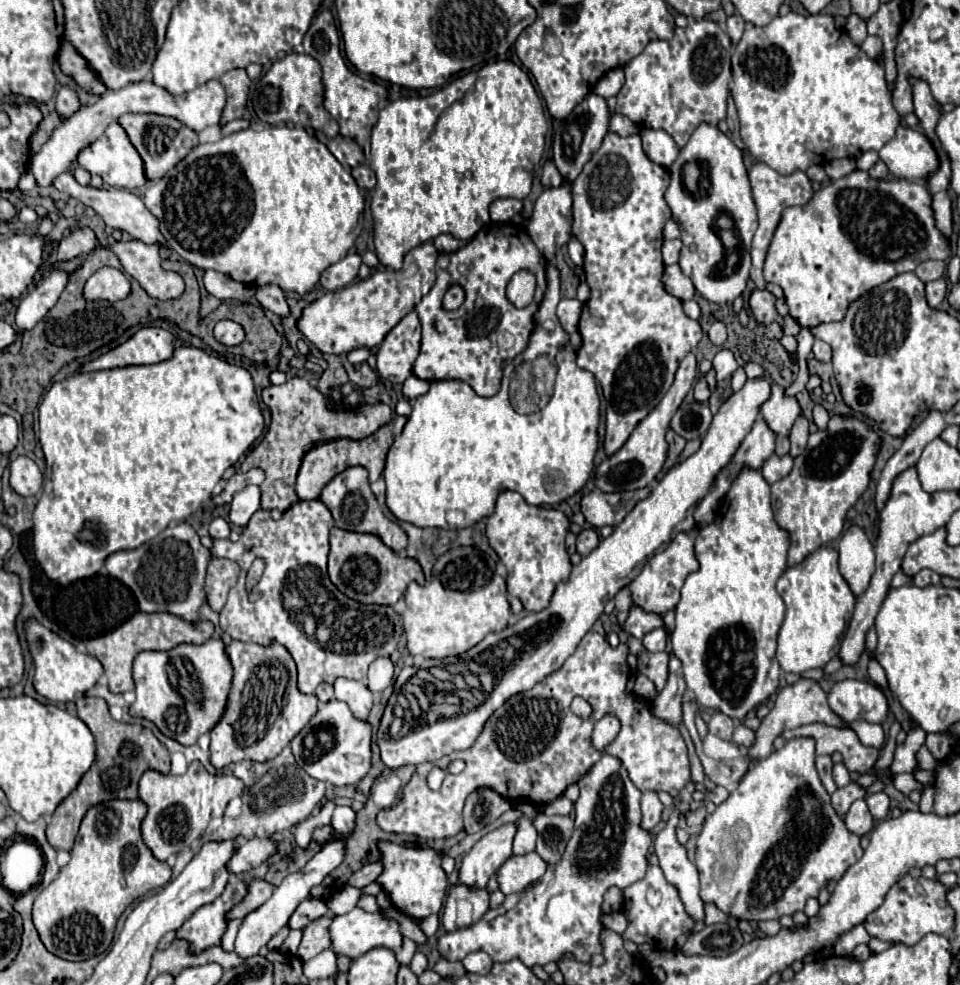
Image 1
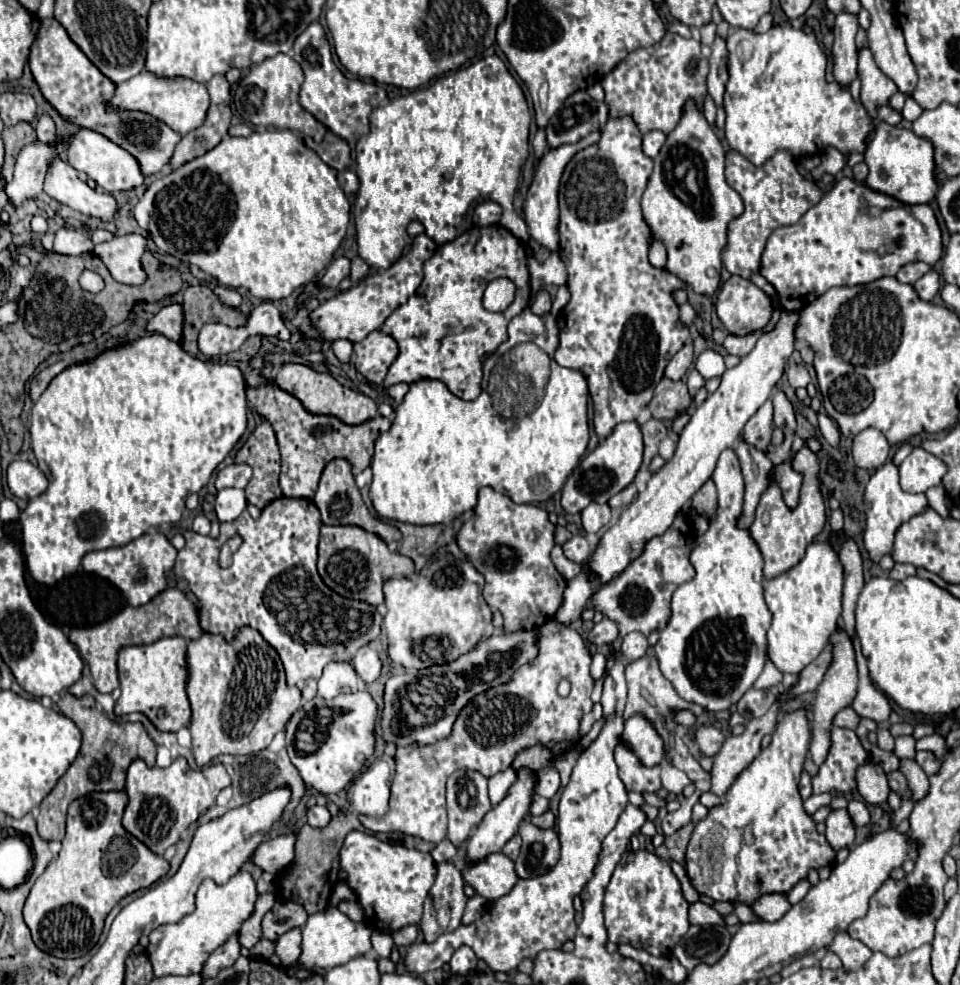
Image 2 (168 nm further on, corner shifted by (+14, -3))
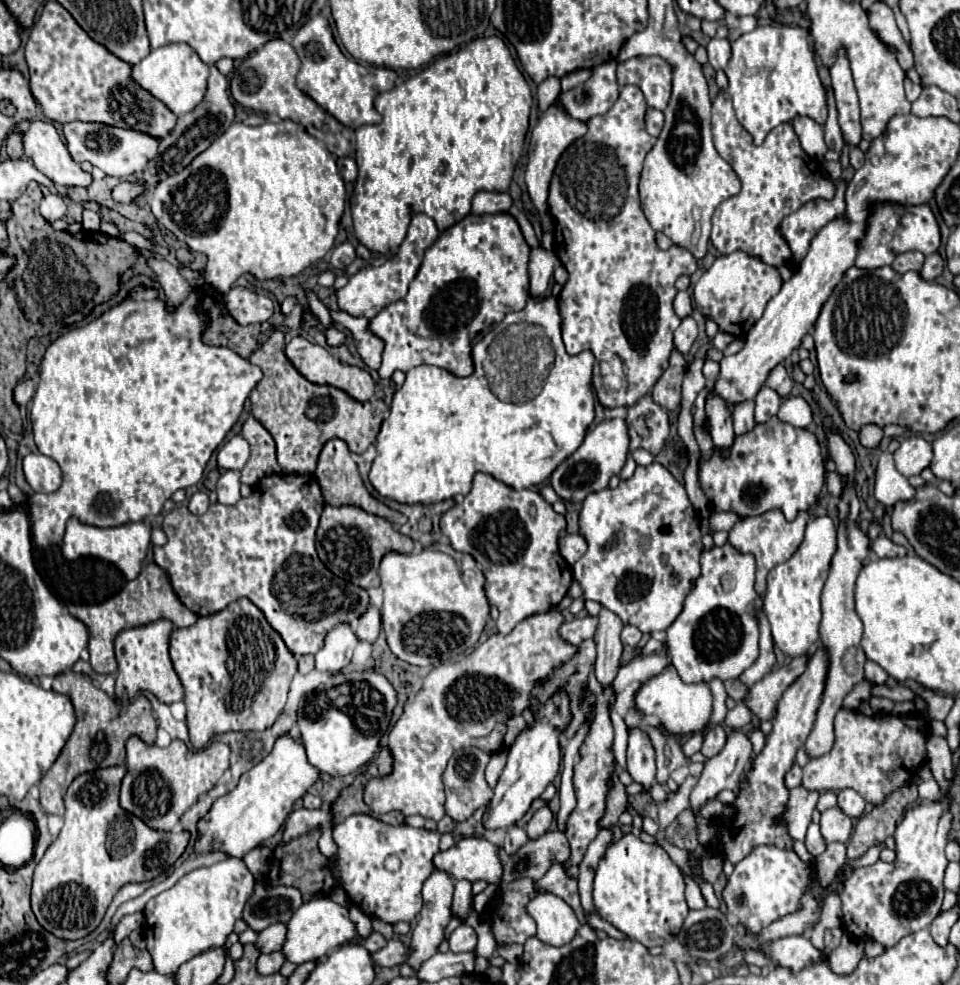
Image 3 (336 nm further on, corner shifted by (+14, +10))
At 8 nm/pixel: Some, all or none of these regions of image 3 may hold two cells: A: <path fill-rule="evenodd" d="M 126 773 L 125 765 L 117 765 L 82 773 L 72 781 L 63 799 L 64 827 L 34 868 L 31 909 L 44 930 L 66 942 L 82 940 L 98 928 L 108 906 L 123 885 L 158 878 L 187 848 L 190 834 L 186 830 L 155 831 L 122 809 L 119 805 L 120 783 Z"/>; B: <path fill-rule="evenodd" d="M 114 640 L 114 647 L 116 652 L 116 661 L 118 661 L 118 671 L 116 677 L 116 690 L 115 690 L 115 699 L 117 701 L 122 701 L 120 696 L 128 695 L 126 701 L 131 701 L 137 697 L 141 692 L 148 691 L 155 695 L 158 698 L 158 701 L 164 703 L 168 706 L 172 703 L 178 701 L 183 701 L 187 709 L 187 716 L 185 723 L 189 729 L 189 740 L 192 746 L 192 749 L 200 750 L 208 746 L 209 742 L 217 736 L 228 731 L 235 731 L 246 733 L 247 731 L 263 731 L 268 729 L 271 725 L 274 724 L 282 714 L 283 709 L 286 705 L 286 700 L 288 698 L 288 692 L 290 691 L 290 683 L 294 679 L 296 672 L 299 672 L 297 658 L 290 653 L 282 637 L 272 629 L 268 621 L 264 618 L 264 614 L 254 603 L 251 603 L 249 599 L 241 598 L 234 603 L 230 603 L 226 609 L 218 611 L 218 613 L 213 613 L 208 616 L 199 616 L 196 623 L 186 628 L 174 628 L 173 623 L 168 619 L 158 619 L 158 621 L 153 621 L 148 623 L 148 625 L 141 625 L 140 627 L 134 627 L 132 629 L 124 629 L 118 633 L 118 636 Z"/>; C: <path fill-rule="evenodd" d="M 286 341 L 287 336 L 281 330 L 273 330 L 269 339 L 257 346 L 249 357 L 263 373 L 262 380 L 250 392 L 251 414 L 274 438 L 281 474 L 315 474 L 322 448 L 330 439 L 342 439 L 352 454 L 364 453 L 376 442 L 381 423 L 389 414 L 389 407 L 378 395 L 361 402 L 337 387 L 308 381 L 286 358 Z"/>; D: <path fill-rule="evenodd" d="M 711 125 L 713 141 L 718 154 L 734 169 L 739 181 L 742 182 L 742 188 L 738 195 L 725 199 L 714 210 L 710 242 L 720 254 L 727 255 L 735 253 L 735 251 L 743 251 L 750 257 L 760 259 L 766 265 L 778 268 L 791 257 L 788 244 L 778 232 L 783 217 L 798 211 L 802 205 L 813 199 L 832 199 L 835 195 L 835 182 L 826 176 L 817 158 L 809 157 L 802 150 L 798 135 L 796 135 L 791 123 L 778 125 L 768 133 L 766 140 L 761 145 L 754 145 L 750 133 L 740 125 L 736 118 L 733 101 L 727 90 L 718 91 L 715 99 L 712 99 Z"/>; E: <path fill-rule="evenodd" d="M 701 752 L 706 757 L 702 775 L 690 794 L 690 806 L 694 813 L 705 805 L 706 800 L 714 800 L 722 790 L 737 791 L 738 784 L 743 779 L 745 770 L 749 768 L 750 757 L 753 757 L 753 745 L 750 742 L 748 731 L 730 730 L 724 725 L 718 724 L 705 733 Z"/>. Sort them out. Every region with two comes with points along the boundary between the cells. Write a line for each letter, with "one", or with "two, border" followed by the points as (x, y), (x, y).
A: one
B: two, border (174, 628), (169, 637), (168, 654), (177, 677), (183, 686), (183, 700)
C: one
D: one
E: two, border (728, 731), (723, 746), (706, 760)

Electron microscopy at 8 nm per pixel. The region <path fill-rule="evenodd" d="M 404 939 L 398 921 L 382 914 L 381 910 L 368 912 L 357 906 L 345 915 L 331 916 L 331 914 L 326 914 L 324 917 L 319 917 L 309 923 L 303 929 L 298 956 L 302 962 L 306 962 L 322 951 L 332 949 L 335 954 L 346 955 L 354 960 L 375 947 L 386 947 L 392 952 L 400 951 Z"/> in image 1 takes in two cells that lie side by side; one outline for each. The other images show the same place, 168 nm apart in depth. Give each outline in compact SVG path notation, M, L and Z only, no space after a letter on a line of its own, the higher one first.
M358 906L345 915L333 916L330 925L330 936L334 953L346 955L353 960L375 947L386 947L392 952L400 951L405 939L400 932L398 921L382 914L381 910L368 912Z
M326 914L309 923L303 929L303 937L298 949L298 956L302 962L306 962L312 957L316 957L322 951L332 949L332 939L330 936L330 925L333 916Z

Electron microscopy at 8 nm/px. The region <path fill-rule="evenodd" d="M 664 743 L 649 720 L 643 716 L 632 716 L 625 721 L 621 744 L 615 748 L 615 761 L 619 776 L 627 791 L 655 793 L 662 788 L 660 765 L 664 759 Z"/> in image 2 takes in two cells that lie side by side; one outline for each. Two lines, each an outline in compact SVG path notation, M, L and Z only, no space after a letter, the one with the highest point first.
M632 716L625 721L621 743L647 768L661 765L664 759L662 737L643 716Z
M623 743L615 748L615 761L627 791L655 793L662 788L660 765L650 768L643 766Z

